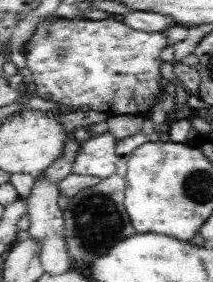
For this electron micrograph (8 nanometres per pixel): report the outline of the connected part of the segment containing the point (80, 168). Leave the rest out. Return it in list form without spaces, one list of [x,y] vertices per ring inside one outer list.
[[[104,132],[87,139],[72,163],[72,172],[77,175],[89,175],[106,178],[116,173],[116,145],[118,140],[110,132]]]

